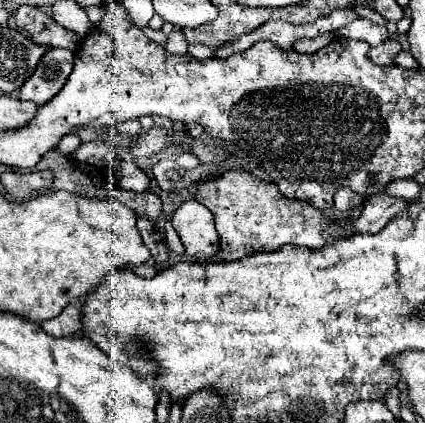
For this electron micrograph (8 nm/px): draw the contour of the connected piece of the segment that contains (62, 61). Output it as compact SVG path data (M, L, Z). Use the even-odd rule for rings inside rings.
M51 48L45 58L41 58L37 70L33 76L21 86L19 98L31 100L35 104L49 102L67 82L71 70L73 70L75 54L65 48Z

